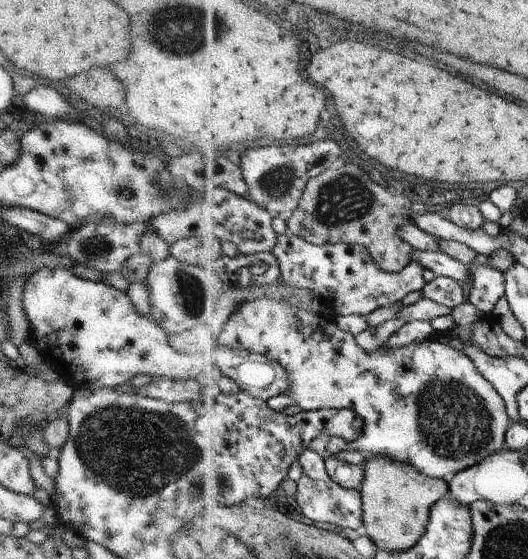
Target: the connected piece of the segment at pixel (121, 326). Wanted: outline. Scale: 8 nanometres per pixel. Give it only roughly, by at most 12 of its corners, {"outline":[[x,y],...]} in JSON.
{"outline":[[42,268],[23,289],[30,341],[77,391],[137,374],[231,376],[291,392],[269,355],[173,350],[125,291]]}

